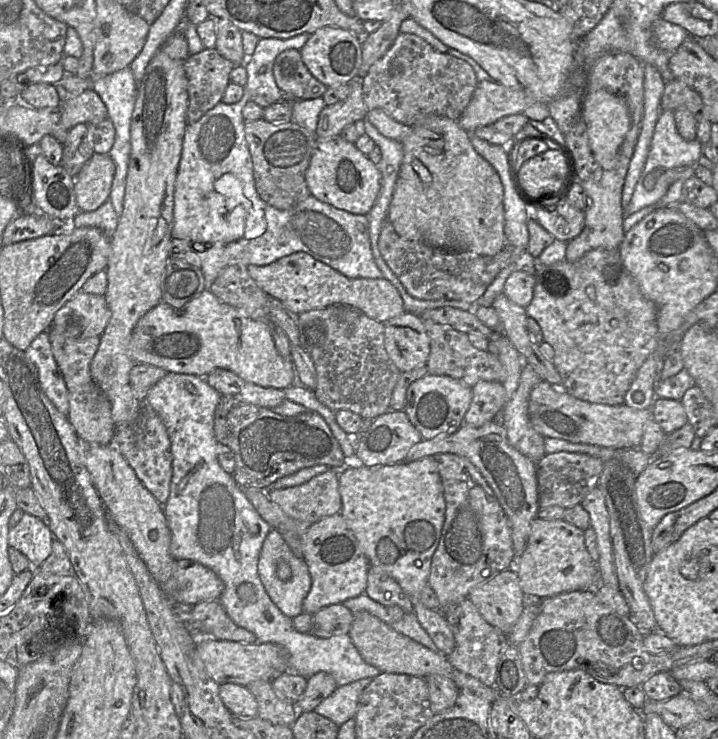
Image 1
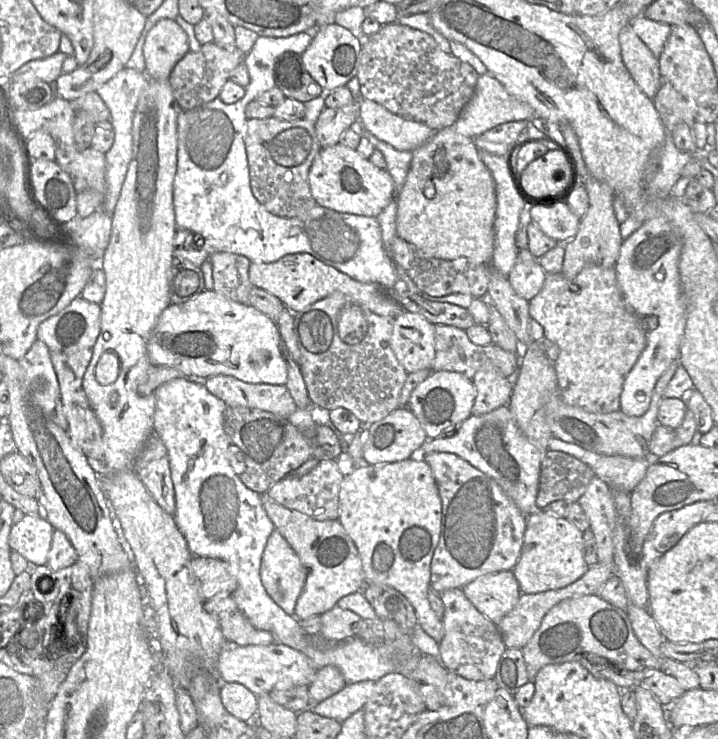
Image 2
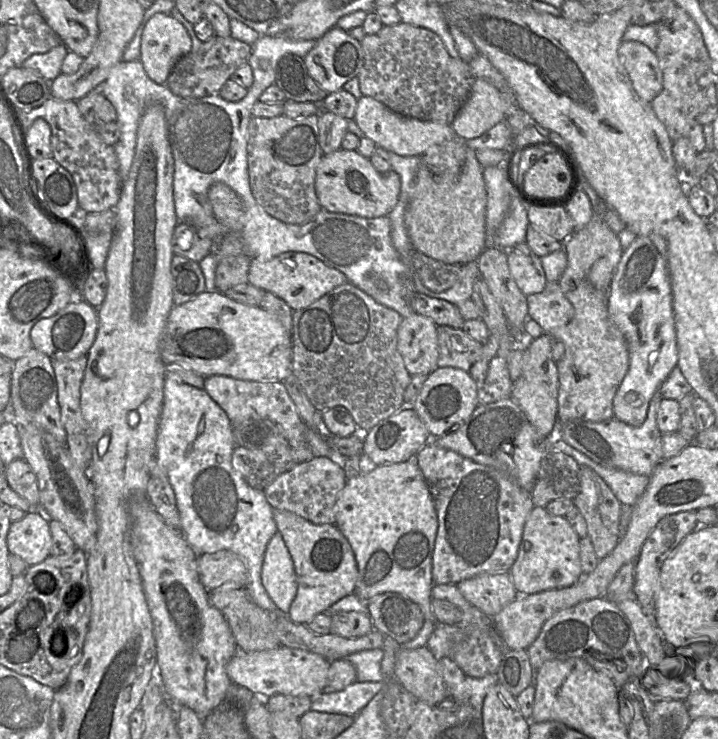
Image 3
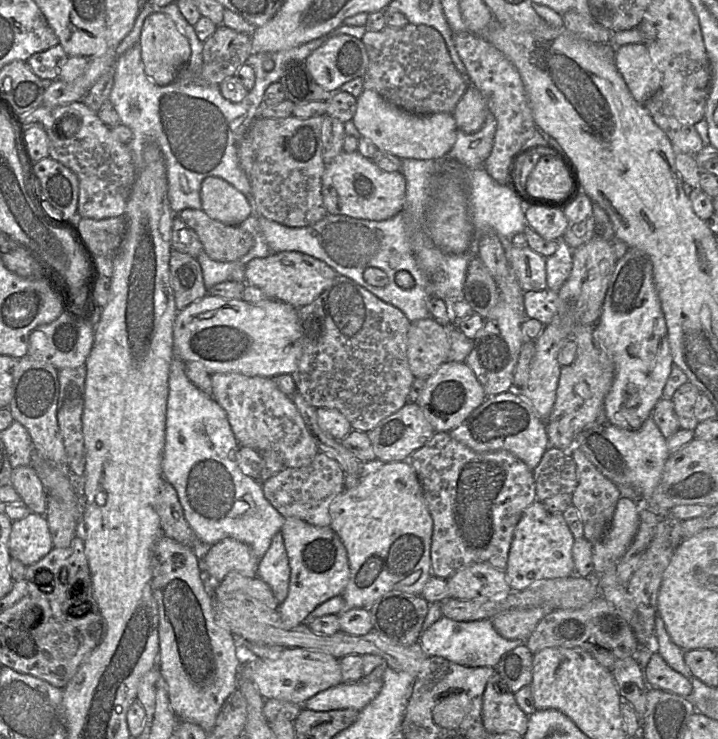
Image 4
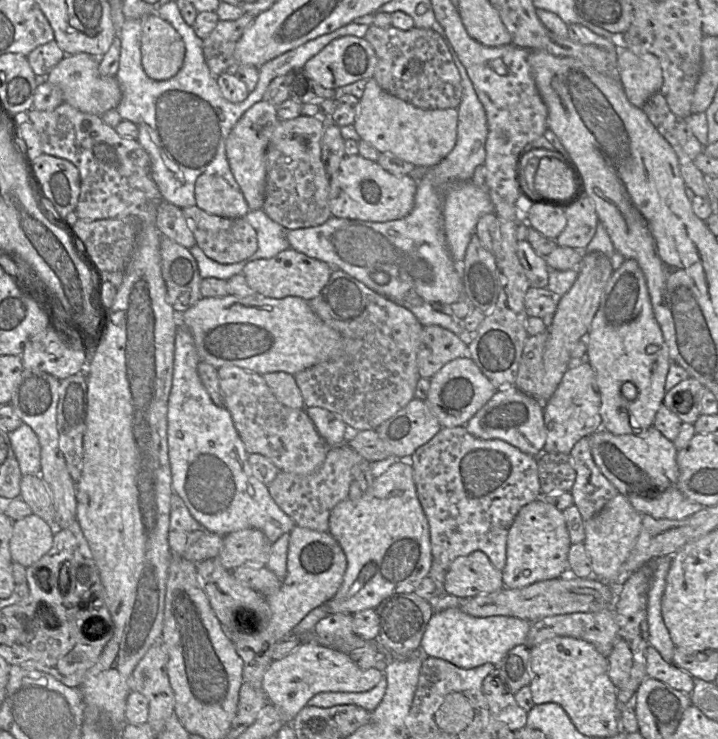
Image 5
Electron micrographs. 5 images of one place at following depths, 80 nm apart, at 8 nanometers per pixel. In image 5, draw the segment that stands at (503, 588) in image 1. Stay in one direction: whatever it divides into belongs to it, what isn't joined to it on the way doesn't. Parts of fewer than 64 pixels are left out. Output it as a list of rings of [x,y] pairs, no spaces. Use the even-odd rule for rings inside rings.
[[[480,551],[458,557],[445,571],[443,591],[459,598],[473,598],[503,589],[502,571],[496,569],[488,557]]]

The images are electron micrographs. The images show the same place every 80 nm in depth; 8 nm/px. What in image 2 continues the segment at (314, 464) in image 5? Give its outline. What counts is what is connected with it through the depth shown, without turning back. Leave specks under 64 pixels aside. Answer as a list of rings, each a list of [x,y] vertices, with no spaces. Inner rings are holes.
[[[216,375],[205,379],[204,386],[230,407],[258,409],[285,419],[298,408],[285,385],[252,384]]]

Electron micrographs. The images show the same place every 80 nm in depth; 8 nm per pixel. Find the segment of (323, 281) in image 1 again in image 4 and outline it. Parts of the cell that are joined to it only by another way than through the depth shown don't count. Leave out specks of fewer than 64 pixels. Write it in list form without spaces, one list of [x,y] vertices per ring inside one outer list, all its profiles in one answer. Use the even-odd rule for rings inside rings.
[[[297,251],[272,253],[264,258],[254,258],[245,266],[245,283],[262,290],[271,299],[285,302],[297,309],[307,306],[326,290],[337,276],[337,272],[325,262]]]

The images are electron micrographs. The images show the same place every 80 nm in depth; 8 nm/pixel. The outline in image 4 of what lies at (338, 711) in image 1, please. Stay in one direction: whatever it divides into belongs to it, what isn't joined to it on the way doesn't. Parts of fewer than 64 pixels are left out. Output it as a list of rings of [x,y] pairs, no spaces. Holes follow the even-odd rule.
[[[382,679],[341,683],[309,698],[303,707],[320,712],[348,708],[359,712],[377,696],[382,685]]]

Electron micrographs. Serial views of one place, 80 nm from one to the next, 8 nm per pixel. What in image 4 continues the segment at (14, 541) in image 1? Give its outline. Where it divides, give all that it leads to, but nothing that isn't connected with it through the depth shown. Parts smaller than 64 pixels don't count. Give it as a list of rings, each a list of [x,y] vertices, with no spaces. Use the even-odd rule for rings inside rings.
[[[30,512],[22,519],[12,521],[8,540],[11,558],[30,566],[46,556],[53,547],[45,515]]]

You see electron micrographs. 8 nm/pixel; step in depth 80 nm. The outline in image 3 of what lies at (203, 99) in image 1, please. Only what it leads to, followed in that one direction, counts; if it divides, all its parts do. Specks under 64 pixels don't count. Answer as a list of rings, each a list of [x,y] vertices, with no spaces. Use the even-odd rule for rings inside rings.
[[[213,35],[202,43],[196,52],[190,52],[182,57],[173,67],[166,86],[170,91],[181,98],[203,98],[219,94],[224,83],[232,74],[250,58],[252,46],[233,37]]]

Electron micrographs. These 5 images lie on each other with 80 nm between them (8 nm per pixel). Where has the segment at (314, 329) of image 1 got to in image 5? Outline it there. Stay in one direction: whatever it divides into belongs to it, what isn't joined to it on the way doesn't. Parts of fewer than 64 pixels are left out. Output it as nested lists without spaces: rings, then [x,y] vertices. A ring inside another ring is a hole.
[[[333,270],[327,284],[320,293],[309,301],[314,313],[329,327],[334,329],[341,337],[341,355],[328,361],[318,363],[294,375],[295,382],[301,392],[304,406],[306,408],[319,407],[326,409],[339,417],[348,427],[349,434],[364,430],[376,430],[386,420],[394,416],[398,411],[404,408],[413,398],[418,380],[420,379],[417,367],[417,352],[421,341],[423,326],[416,317],[406,308],[403,308],[391,300],[375,293],[366,287],[363,283],[349,276],[340,270]]]

